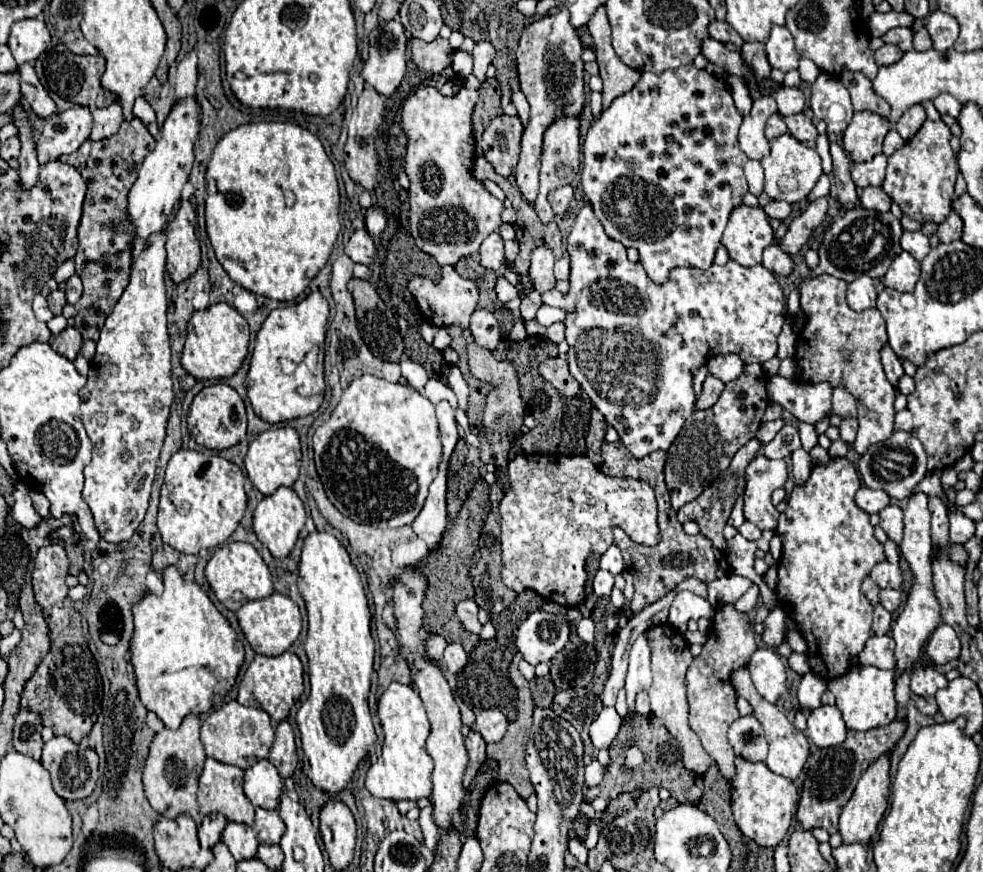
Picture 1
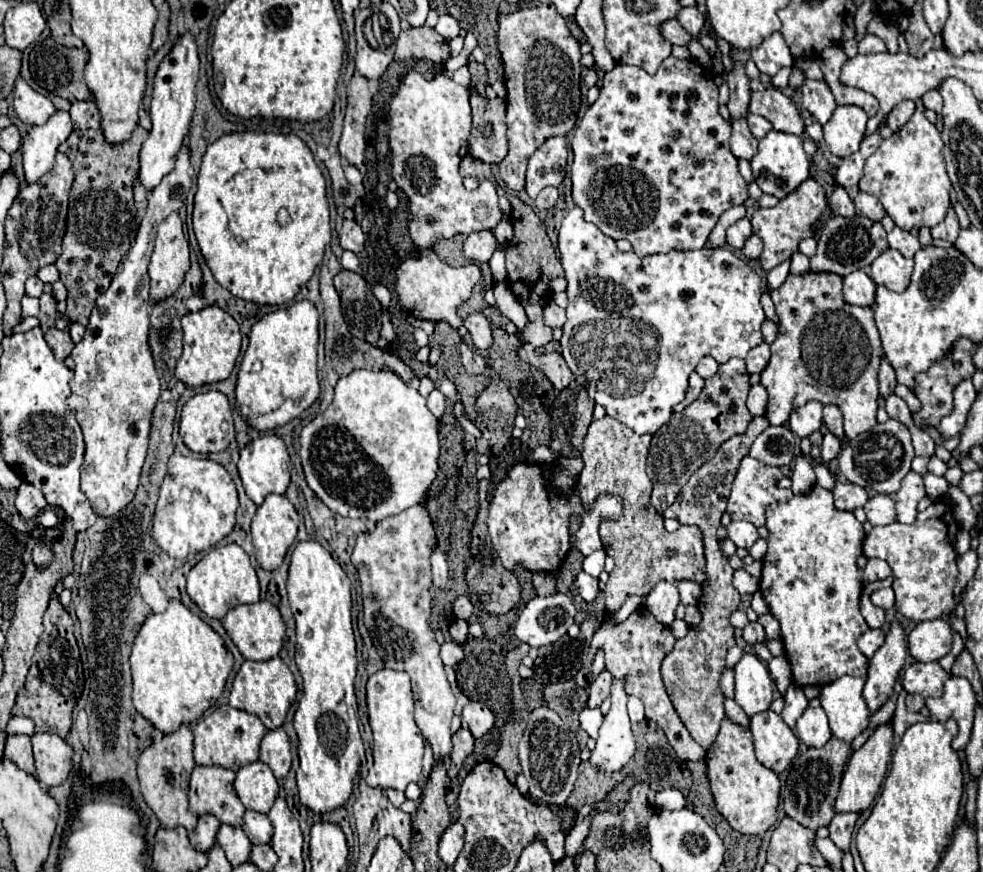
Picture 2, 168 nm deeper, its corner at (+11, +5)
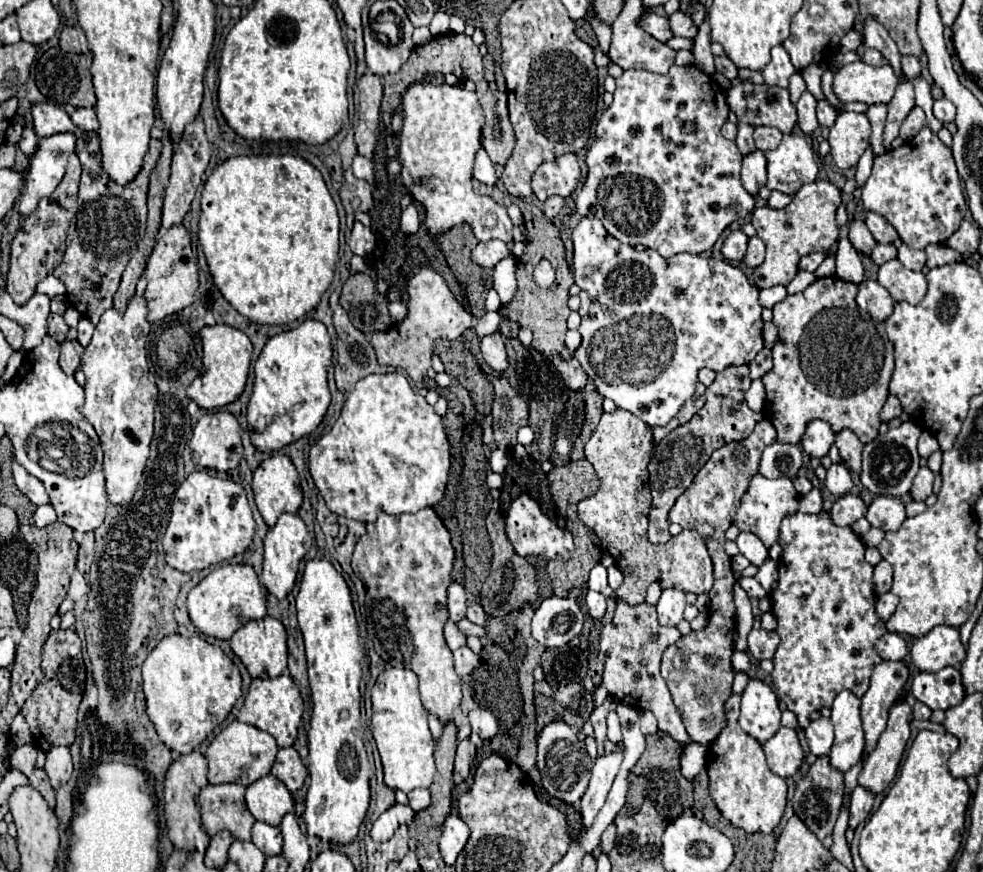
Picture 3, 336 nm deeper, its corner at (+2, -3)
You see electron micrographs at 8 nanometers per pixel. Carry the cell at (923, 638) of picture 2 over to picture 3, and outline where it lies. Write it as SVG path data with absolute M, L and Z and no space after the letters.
M936 626L932 628L926 636L918 638L910 650L912 662L922 670L922 672L938 672L944 666L958 666L966 658L966 648L960 642L960 634L952 626Z

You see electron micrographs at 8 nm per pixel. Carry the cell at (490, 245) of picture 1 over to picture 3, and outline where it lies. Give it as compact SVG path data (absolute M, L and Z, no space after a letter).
M488 240L488 242L478 242L478 246L472 250L472 260L484 268L494 268L508 254L510 250L502 240Z

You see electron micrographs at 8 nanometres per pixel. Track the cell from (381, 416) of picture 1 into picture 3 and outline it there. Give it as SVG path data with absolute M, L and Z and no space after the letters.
M400 372L370 374L356 382L332 430L310 448L308 468L316 488L326 500L326 506L334 514L358 522L374 522L380 510L396 516L418 512L420 508L434 506L442 500L450 472L450 444L442 418L422 394L416 394L410 388L408 380Z

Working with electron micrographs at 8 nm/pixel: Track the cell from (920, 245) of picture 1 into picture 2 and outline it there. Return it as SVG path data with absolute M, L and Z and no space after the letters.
M893 228L889 232L889 246L899 250L905 258L913 258L913 254L921 248L917 236L907 230L901 230L901 228Z

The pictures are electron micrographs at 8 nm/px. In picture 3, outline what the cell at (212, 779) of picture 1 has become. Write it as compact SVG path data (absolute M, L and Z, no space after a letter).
M208 784L200 792L202 826L208 836L228 830L236 840L250 840L254 816L246 810L246 788L240 784Z

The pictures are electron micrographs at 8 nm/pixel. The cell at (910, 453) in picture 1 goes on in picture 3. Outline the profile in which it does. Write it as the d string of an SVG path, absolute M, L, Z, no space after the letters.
M910 420L910 422L902 422L898 428L888 430L882 436L876 436L872 442L864 446L860 480L872 494L902 498L910 492L912 480L918 472L918 462L920 462L920 456L916 450L918 436L920 436L920 428Z

